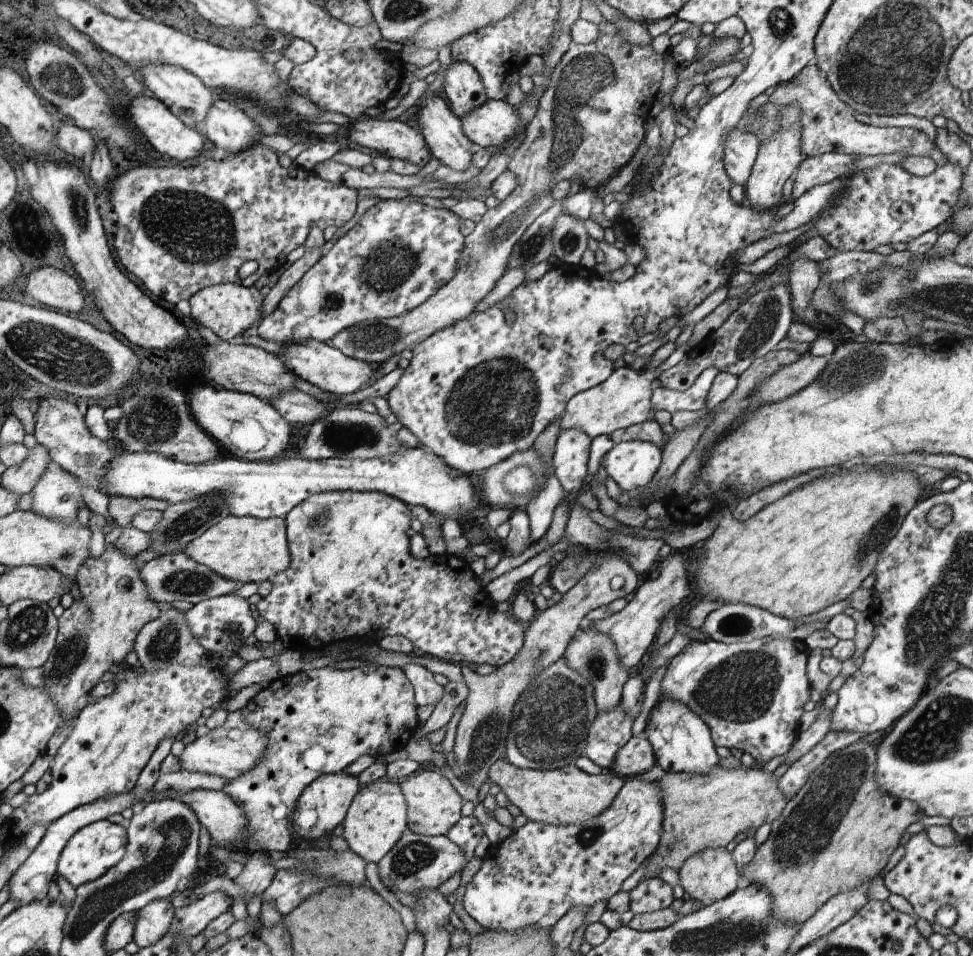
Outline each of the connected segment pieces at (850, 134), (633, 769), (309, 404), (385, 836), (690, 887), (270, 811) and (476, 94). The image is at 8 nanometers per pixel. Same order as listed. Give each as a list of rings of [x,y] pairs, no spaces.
[[[806,65],[791,81],[790,84],[779,84],[768,103],[778,106],[796,104],[800,108],[803,155],[814,157],[839,152],[845,155],[876,156],[902,151],[906,153],[906,158],[928,158],[936,147],[935,141],[926,133],[913,127],[873,127],[856,120],[816,65]]]
[[[642,734],[633,736],[619,751],[611,770],[627,779],[648,772],[656,765],[655,749]]]
[[[297,389],[284,392],[276,400],[270,400],[270,404],[286,422],[303,428],[309,426],[314,420],[324,418],[334,407]]]
[[[388,778],[377,780],[376,782],[371,782],[370,784],[367,784],[366,786],[362,786],[362,790],[359,791],[359,794],[355,796],[355,802],[351,804],[351,810],[348,811],[348,818],[344,819],[344,824],[342,824],[341,830],[344,831],[342,836],[344,837],[344,840],[348,843],[348,848],[355,852],[358,856],[363,857],[363,859],[367,862],[380,862],[388,854],[388,852],[391,851],[391,848],[394,848],[396,844],[400,842],[400,839],[403,838],[404,832],[407,831],[409,828],[409,805],[407,804],[407,798],[403,792],[403,788],[401,784],[398,784],[398,782],[390,780]]]
[[[726,847],[704,848],[700,853],[687,859],[683,866],[679,868],[679,878],[687,898],[698,900],[706,907],[718,902],[718,900],[724,900],[736,890],[739,869],[732,853]]]
[[[371,665],[340,669],[337,666],[329,666],[282,676],[253,695],[242,712],[247,716],[247,720],[260,732],[264,732],[264,736],[268,736],[271,741],[267,755],[247,775],[230,780],[221,790],[247,810],[248,834],[240,845],[241,849],[284,854],[292,840],[288,828],[288,814],[295,811],[298,796],[316,779],[346,770],[363,754],[382,757],[402,750],[418,726],[414,691],[415,686],[401,667]]]
[[[452,60],[445,68],[442,87],[448,97],[447,104],[457,117],[468,116],[474,108],[479,108],[489,99],[484,92],[480,75],[472,64]]]

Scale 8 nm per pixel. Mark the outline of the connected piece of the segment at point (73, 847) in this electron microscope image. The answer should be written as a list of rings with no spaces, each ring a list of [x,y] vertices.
[[[107,819],[88,824],[80,828],[72,839],[68,840],[62,854],[59,856],[58,874],[66,878],[77,889],[84,883],[92,882],[104,876],[110,868],[123,859],[126,854],[126,830]]]

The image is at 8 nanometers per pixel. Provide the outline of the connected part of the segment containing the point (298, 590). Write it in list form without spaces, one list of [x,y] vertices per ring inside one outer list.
[[[332,490],[311,495],[302,503],[297,504],[285,517],[287,523],[287,541],[290,545],[291,566],[272,578],[273,588],[270,594],[262,597],[256,605],[256,615],[273,624],[276,629],[277,640],[280,640],[287,650],[297,650],[302,654],[308,652],[325,651],[332,644],[348,641],[369,641],[378,644],[386,636],[406,636],[412,641],[416,650],[423,650],[424,654],[438,657],[453,663],[470,662],[474,664],[490,664],[500,667],[510,663],[526,638],[526,624],[519,621],[511,612],[496,612],[494,602],[490,596],[482,594],[482,586],[478,584],[476,576],[472,574],[469,562],[462,562],[459,557],[444,554],[431,555],[424,559],[412,552],[412,524],[416,524],[416,512],[412,512],[412,504],[406,504],[394,496],[384,492],[352,492],[352,490]]]

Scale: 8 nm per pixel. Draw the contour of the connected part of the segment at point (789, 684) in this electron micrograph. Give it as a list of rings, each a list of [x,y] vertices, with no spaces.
[[[756,638],[752,642],[731,645],[716,640],[692,640],[668,664],[658,703],[661,704],[661,698],[680,700],[707,722],[716,746],[742,750],[753,756],[758,766],[763,766],[772,758],[790,751],[800,733],[798,720],[812,694],[806,675],[809,651],[804,640],[792,638]]]

